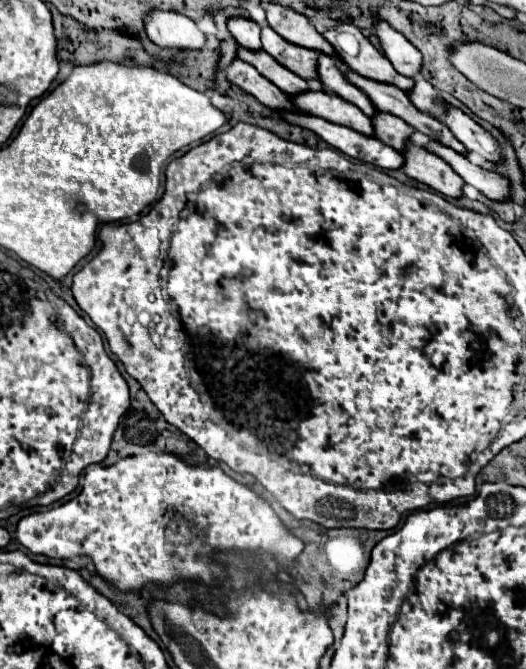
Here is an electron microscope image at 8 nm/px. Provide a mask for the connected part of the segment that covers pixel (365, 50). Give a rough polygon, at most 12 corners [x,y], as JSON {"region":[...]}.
{"region":[[354,24],[322,32],[336,56],[364,78],[410,88]]}

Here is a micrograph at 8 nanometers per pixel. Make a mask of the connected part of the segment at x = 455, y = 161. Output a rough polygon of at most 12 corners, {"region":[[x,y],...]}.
{"region":[[430,140],[424,148],[438,154],[492,200],[510,198],[506,178],[474,166],[466,156]]}

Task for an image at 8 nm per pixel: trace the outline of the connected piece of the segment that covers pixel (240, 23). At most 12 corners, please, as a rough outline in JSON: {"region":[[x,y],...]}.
{"region":[[230,16],[226,26],[238,44],[258,50],[260,26],[246,16]]}

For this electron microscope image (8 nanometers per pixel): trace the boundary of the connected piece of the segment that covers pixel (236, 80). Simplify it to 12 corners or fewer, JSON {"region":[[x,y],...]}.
{"region":[[234,58],[226,78],[272,110],[292,110],[288,96],[248,62]]}

